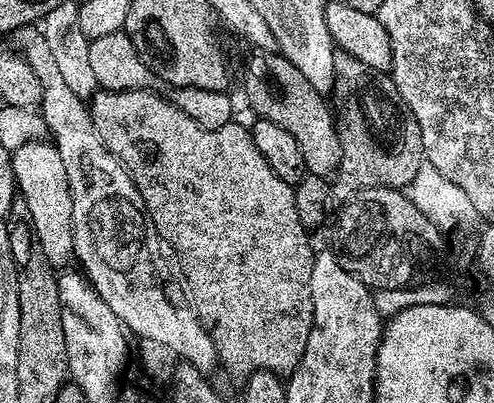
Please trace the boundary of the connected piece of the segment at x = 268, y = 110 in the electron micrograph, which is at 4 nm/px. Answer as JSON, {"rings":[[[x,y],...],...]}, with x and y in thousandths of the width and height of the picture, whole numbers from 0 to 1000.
{"rings":[[[514,127],[504,134],[506,154],[498,161],[498,194],[490,201],[490,221],[498,228],[498,251],[506,258],[506,270],[516,283],[516,293],[540,300],[543,305],[561,305],[563,313],[575,315],[575,325],[583,325],[583,335],[591,335],[591,345],[599,345],[599,357],[607,365],[607,385],[615,395],[619,407],[619,427],[630,439],[658,439],[662,444],[674,442],[682,432],[686,414],[690,414],[696,402],[692,397],[692,367],[688,365],[688,345],[684,342],[684,310],[680,308],[680,290],[668,283],[668,270],[660,263],[660,246],[654,233],[640,226],[640,216],[632,216],[632,206],[623,206],[623,196],[615,196],[615,186],[607,186],[607,176],[599,176],[599,166],[581,146],[581,141],[571,139],[569,132],[561,127]]]}

